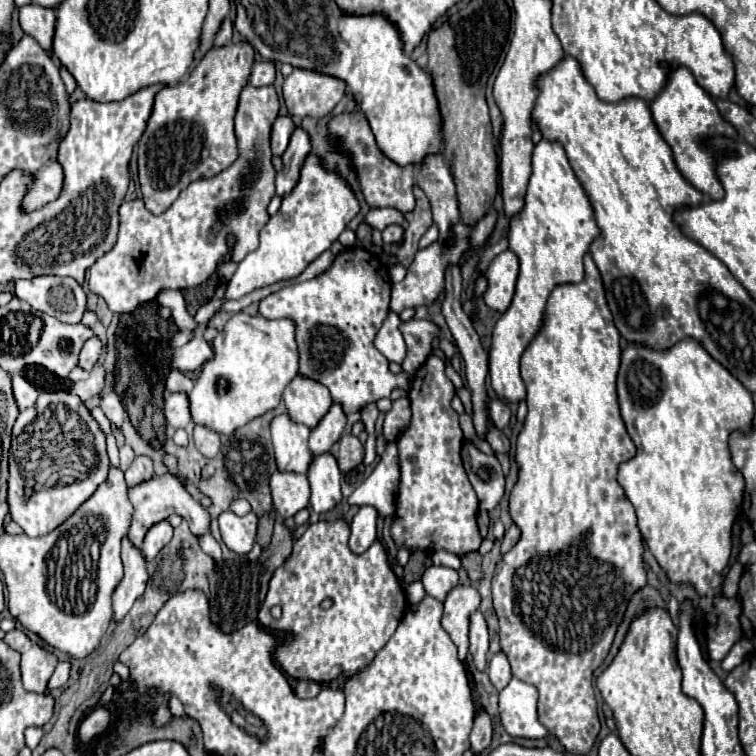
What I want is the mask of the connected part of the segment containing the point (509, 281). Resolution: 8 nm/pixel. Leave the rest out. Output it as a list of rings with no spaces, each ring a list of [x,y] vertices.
[[[510,249],[496,255],[494,261],[490,263],[488,271],[486,271],[488,287],[484,291],[484,303],[490,309],[496,309],[500,313],[506,311],[508,303],[512,303],[516,277],[518,277],[518,259],[516,259],[516,255]]]

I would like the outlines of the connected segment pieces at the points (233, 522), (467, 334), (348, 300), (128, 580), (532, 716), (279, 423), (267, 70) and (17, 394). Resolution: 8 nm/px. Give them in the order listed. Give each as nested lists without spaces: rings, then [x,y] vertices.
[[[224,511],[218,517],[218,525],[220,525],[222,541],[230,551],[238,555],[250,553],[256,539],[256,525],[258,525],[258,517],[254,513],[238,517],[232,511]]]
[[[448,265],[446,267],[446,297],[442,301],[442,313],[446,317],[446,323],[454,335],[454,341],[462,353],[462,359],[466,363],[466,383],[472,389],[472,419],[476,427],[478,439],[486,439],[488,433],[488,395],[486,395],[486,375],[488,375],[488,355],[480,343],[478,333],[472,327],[470,317],[464,313],[462,303],[460,303],[460,291],[462,291],[462,275],[460,275],[460,265]]]
[[[350,247],[336,255],[332,267],[322,275],[286,285],[264,297],[258,315],[294,321],[300,355],[298,373],[322,383],[344,413],[354,413],[372,401],[390,397],[394,389],[410,391],[412,387],[410,377],[394,377],[388,369],[388,359],[372,343],[388,315],[390,287],[388,269],[380,259],[366,249]]]
[[[128,539],[122,543],[122,563],[124,563],[124,577],[112,593],[112,607],[114,607],[114,621],[122,623],[126,613],[132,609],[134,601],[144,593],[148,573],[146,561],[140,549],[132,547]]]
[[[512,679],[500,691],[500,717],[508,735],[524,739],[544,739],[548,729],[538,721],[538,691],[530,683]]]
[[[288,413],[272,421],[272,443],[276,467],[282,473],[306,473],[312,461],[308,451],[308,427],[300,427],[288,419]]]
[[[256,61],[252,65],[252,75],[250,75],[250,85],[252,87],[264,87],[264,85],[272,85],[274,83],[274,75],[276,69],[270,61]]]
[[[12,375],[12,391],[14,391],[14,399],[16,399],[16,405],[18,409],[28,409],[36,403],[38,399],[38,391],[36,387],[32,387],[22,375]]]

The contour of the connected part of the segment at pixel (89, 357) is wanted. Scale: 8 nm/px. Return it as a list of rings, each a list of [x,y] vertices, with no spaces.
[[[96,337],[88,339],[80,351],[78,367],[82,367],[84,371],[90,371],[96,365],[96,361],[100,359],[100,351],[102,351],[102,343]]]

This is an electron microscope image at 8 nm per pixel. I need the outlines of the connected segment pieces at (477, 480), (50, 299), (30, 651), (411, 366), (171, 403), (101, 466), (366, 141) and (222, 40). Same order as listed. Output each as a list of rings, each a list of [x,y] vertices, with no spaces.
[[[464,441],[462,461],[466,467],[468,479],[474,485],[474,491],[480,499],[480,511],[484,513],[492,511],[504,495],[504,473],[498,459],[478,451],[472,441]]]
[[[44,275],[30,281],[16,281],[16,297],[62,323],[80,323],[86,311],[86,293],[82,285],[68,277]]]
[[[14,629],[10,633],[6,633],[4,641],[20,651],[22,655],[22,681],[24,681],[24,689],[26,691],[46,691],[48,679],[52,677],[58,661],[54,655],[50,655],[46,649],[38,647],[36,643],[32,643],[26,633],[22,633],[20,629]]]
[[[410,319],[400,325],[400,333],[402,333],[406,347],[408,347],[408,355],[402,363],[402,369],[406,373],[414,375],[428,359],[430,349],[432,349],[432,341],[438,337],[438,327],[430,321]]]
[[[172,393],[170,397],[166,397],[164,401],[164,417],[166,423],[172,427],[186,427],[192,417],[188,415],[188,397],[186,393]]]
[[[40,395],[38,405],[34,405],[28,411],[22,411],[12,427],[12,443],[10,443],[10,475],[8,475],[8,507],[10,507],[10,517],[12,521],[16,521],[24,533],[28,537],[40,537],[46,535],[50,531],[54,531],[58,525],[62,525],[84,501],[88,501],[92,497],[92,493],[98,489],[98,485],[102,485],[108,477],[108,469],[110,469],[110,461],[108,461],[108,453],[106,453],[106,435],[102,433],[102,429],[98,427],[98,423],[94,421],[94,417],[82,407],[82,403],[78,403],[78,415],[80,419],[88,425],[88,429],[94,435],[94,445],[96,445],[96,467],[88,473],[88,477],[84,481],[76,481],[76,469],[74,469],[74,483],[64,483],[64,481],[56,481],[56,485],[46,487],[46,481],[40,483],[38,479],[42,479],[40,473],[40,459],[44,457],[44,447],[40,441],[40,429],[36,427],[36,419],[44,419],[44,415],[50,415],[50,407],[54,409],[54,405],[58,405],[56,401],[48,401],[46,395]]]
[[[356,109],[352,113],[340,113],[340,115],[334,115],[330,121],[328,121],[328,137],[336,141],[336,151],[338,153],[344,153],[356,175],[358,175],[358,181],[360,181],[360,191],[366,199],[366,203],[376,209],[376,207],[394,207],[398,209],[400,213],[408,213],[414,209],[414,167],[412,165],[406,165],[406,167],[400,167],[396,165],[394,161],[390,161],[376,145],[376,139],[370,131],[370,125],[368,125],[368,119],[366,115]]]
[[[226,19],[226,21],[224,21],[224,27],[220,27],[220,31],[218,31],[216,39],[214,39],[214,47],[224,47],[224,45],[228,45],[228,43],[232,41],[232,29],[234,29],[232,21]]]

